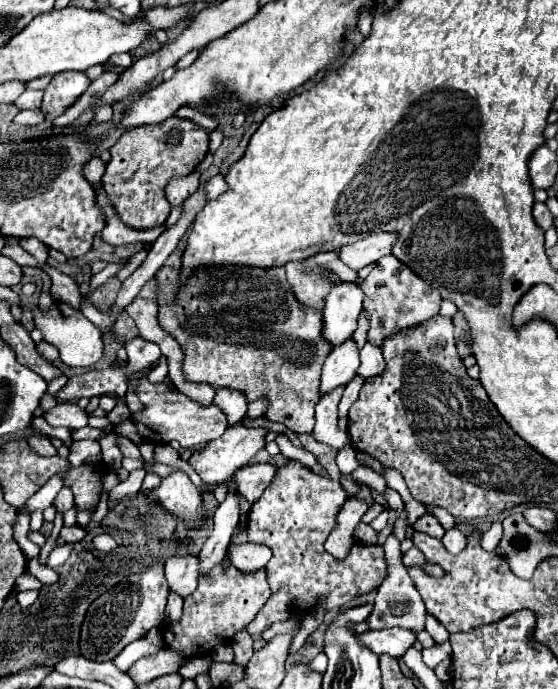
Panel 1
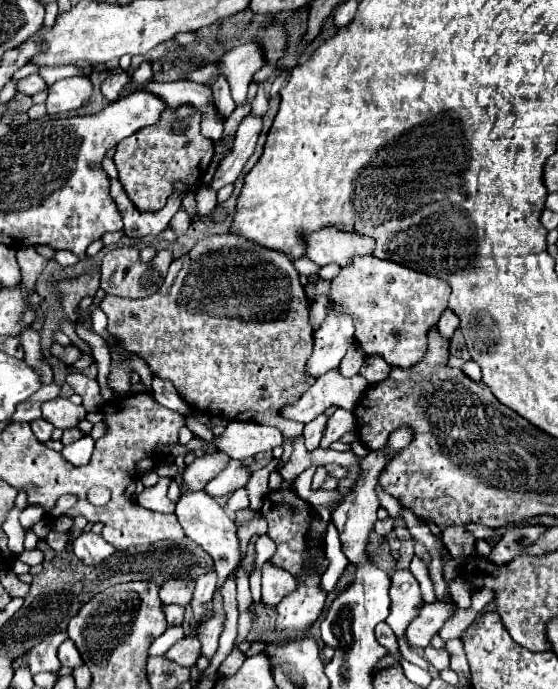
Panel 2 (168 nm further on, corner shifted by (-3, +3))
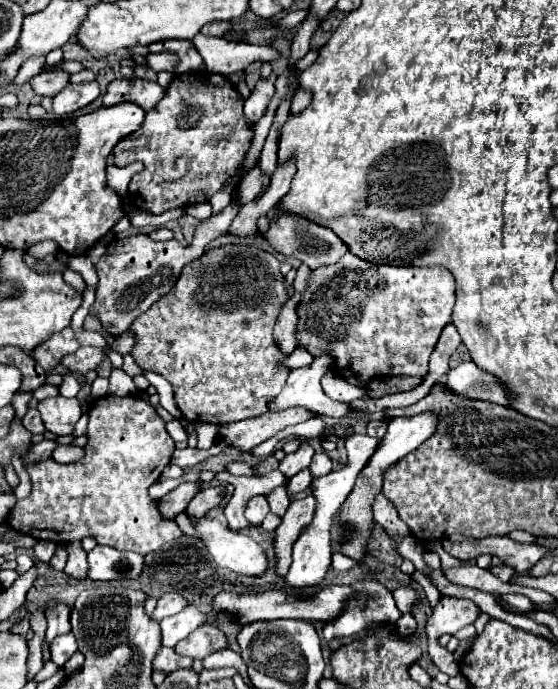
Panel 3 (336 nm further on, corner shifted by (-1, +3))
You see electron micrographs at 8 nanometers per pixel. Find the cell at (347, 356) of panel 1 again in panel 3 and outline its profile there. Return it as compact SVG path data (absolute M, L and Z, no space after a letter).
M290 407L284 411L268 411L264 415L242 419L242 421L236 421L230 425L220 425L218 433L228 445L238 447L242 451L250 451L256 445L260 445L262 441L268 441L270 437L280 433L282 429L304 423L314 417L316 417L316 413L312 413L308 409Z

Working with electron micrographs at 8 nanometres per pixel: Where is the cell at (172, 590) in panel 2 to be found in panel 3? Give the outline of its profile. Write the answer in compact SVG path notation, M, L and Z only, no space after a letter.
M164 593L160 599L158 599L158 607L154 611L154 619L156 621L162 621L162 617L168 617L168 615L176 615L180 613L184 607L188 605L186 597L182 597L180 593Z

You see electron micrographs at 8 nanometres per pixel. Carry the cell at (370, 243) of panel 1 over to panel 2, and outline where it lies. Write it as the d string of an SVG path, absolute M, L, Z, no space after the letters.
M324 227L314 233L302 233L300 239L306 243L304 257L308 257L316 265L348 265L350 257L370 255L370 251L374 249L374 241L370 237L346 233L336 227Z

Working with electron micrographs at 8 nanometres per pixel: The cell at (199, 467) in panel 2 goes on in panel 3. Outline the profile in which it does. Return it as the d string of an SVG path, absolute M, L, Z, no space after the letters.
M184 481L184 483L180 483L176 489L172 489L168 495L162 497L158 511L162 513L162 517L174 519L174 515L186 511L190 499L192 499L198 491L200 491L200 481L196 481L196 483Z

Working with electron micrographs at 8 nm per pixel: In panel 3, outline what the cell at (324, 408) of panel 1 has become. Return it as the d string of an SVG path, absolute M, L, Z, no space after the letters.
M304 441L304 443L298 447L298 451L288 453L288 455L280 461L280 471L282 471L286 477L292 477L292 475L296 475L298 471L302 471L302 469L306 469L306 467L310 465L312 455L314 455L314 447L312 447L308 441Z

